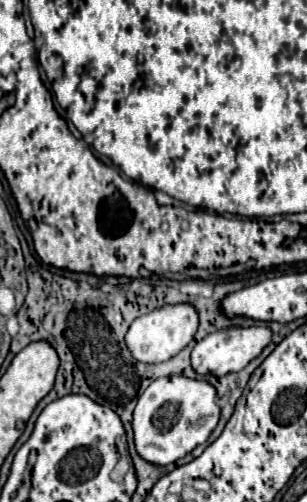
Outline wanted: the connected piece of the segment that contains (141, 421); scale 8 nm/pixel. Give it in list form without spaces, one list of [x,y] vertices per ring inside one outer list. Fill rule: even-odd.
[[[164,377],[150,383],[140,395],[132,417],[134,445],[138,455],[152,465],[168,465],[186,457],[196,445],[204,443],[220,419],[216,389],[206,381]]]

